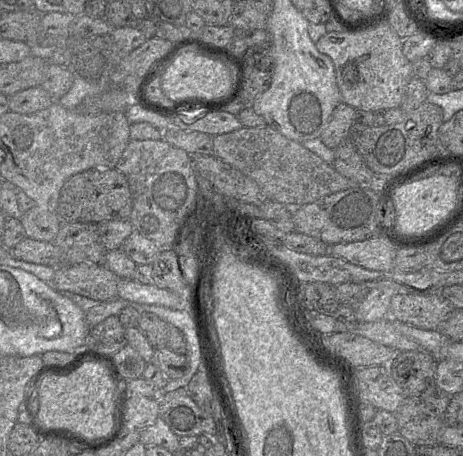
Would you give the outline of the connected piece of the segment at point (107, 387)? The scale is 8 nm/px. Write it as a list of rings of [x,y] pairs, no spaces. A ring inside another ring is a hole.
[[[85,362],[67,376],[47,374],[40,382],[38,421],[45,428],[65,429],[78,437],[96,440],[110,433],[113,426],[114,384],[107,368],[99,362]]]

